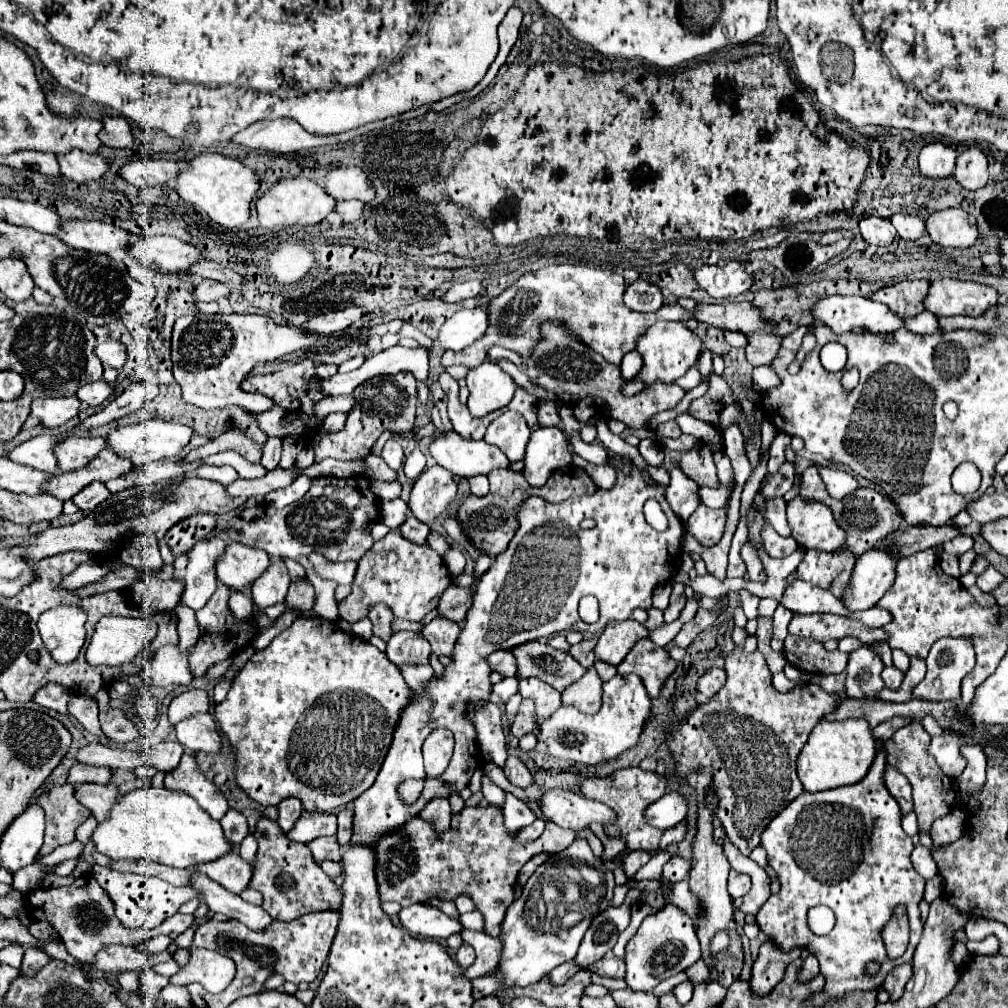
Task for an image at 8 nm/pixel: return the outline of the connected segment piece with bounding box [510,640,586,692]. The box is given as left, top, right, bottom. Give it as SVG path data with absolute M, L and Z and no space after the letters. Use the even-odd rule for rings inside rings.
M532 640L510 648L510 652L516 658L518 678L536 676L554 686L558 692L564 692L586 672L568 652L556 650L544 642Z

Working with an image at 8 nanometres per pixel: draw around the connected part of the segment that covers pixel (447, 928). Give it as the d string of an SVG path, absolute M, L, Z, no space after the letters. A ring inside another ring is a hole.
M418 902L414 906L400 910L400 922L412 936L424 938L448 938L454 932L460 932L460 922L448 918L440 908Z

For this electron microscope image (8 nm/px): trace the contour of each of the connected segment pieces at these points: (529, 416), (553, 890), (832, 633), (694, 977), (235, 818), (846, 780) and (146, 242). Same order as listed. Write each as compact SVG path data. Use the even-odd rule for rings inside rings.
M522 386L516 388L514 400L508 404L510 410L516 410L526 418L530 428L534 428L534 424L536 424L536 406L538 406L538 398L534 394L526 392Z
M574 840L574 844L568 848L568 852L560 852L556 854L556 860L552 856L552 860L548 864L544 864L542 868L538 868L538 874L534 874L530 878L530 882L524 886L524 892L518 900L512 902L512 906L506 910L506 918L502 922L502 930L498 940L502 942L502 958L498 964L498 970L494 970L492 974L486 974L484 978L474 978L472 980L472 990L474 990L474 998L484 998L484 996L492 996L498 992L506 992L512 990L514 986L528 986L528 984L536 984L538 980L542 980L550 970L554 970L556 966L572 960L578 952L578 946L582 942L584 932L588 930L592 918L596 914L600 914L602 910L606 910L610 906L612 900L612 892L614 892L614 876L612 870L602 868L602 860L598 860L588 842L586 840ZM554 862L566 864L562 866L564 876L568 876L572 882L578 884L580 888L580 898L578 900L566 900L566 888L562 884L542 884L542 882L550 882L554 880Z
M794 614L788 632L816 642L826 642L830 638L840 640L844 636L856 636L864 644L874 640L888 640L882 628L868 628L858 620L836 614Z
M698 960L692 968L686 970L686 974L688 974L688 980L690 980L692 984L698 984L698 982L710 978L710 970L708 970L708 966L704 964L704 960Z
M230 808L226 812L226 816L220 820L220 824L222 824L224 834L228 834L228 838L232 838L232 842L236 842L236 844L240 844L246 838L246 834L248 834L246 816L240 810Z
M864 720L822 722L818 724L798 756L798 778L804 790L818 792L860 782L876 756L876 740Z
M174 236L140 238L132 242L128 252L138 260L148 260L150 254L152 262L164 272L186 272L190 266L202 260L202 252L196 246L186 244Z

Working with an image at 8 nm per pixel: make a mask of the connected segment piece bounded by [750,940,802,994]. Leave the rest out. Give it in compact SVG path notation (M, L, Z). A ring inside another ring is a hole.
M766 940L760 946L760 954L754 960L752 966L752 988L758 994L768 994L784 976L788 962L794 962L796 958L800 958L802 948L792 948L788 952L784 952L776 942Z

